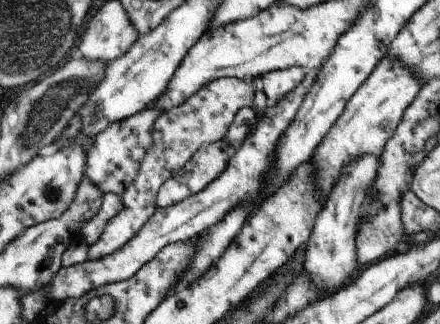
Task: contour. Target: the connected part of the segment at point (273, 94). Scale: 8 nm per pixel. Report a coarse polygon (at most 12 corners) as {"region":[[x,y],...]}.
{"region":[[300,67],[264,73],[259,89],[275,103],[303,79]]}

